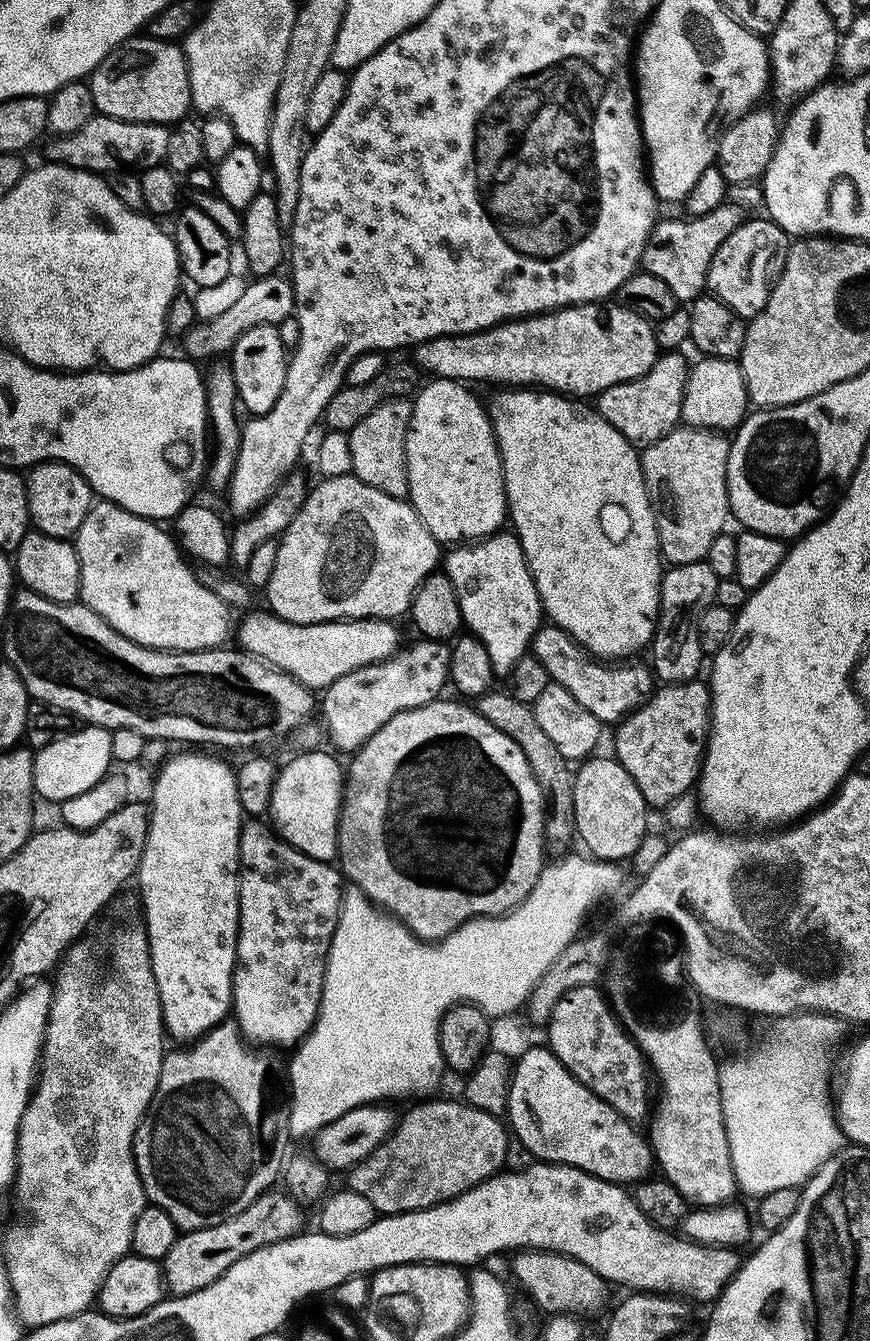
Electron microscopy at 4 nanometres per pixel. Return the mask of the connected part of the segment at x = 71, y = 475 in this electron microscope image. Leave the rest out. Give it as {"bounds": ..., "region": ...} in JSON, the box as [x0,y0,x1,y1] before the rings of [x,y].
{"bounds":[26,460,94,540],"region":[[[45,460],[27,473],[26,483],[31,527],[42,534],[50,534],[50,538],[67,540],[75,537],[94,503],[92,487],[86,478],[82,478],[80,471],[68,464],[61,464],[59,460]]]}

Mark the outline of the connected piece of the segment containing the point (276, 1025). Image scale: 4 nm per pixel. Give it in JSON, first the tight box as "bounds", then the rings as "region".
{"bounds":[231,818,342,1045],"region":[[[252,818],[240,830],[240,922],[236,930],[236,970],[232,973],[232,1006],[231,1015],[240,1029],[240,1035],[245,1041],[257,1040],[260,1044],[292,1044],[299,1045],[312,1030],[316,1016],[320,1013],[320,995],[324,993],[324,970],[328,948],[332,944],[332,935],[336,932],[336,924],[340,920],[342,905],[340,905],[340,880],[342,873],[339,867],[333,866],[326,860],[315,860],[292,848],[267,823]]]}

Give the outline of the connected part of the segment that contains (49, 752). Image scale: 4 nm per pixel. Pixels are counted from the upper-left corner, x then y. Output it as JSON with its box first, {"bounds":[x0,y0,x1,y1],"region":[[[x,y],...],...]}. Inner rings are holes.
{"bounds":[32,726,114,802],"region":[[[95,726],[80,727],[84,728],[77,727],[75,730],[65,732],[57,740],[50,741],[45,748],[35,753],[32,787],[39,799],[41,796],[44,800],[61,802],[77,798],[107,776],[113,767],[114,761],[110,750],[111,731]]]}

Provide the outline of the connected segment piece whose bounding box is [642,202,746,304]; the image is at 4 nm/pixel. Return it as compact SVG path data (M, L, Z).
M725 202L706 214L683 219L657 219L644 247L642 268L654 274L654 278L662 278L679 303L688 304L705 291L708 267L710 262L714 262L714 254L718 254L718 246L722 246L722 242L726 242L726 238L730 238L730 234L744 223L746 213L738 205Z

